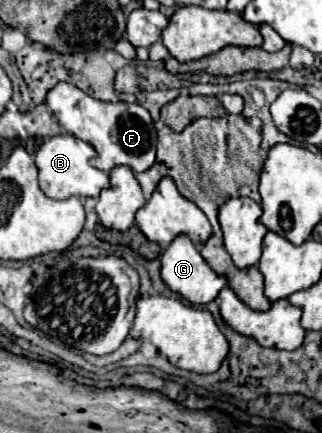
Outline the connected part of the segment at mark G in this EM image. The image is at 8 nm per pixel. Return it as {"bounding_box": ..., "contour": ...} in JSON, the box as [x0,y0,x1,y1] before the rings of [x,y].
{"bounding_box":[162,236,226,304],"contour":[[[176,236],[170,246],[166,248],[166,252],[162,254],[162,280],[166,282],[166,286],[184,296],[188,302],[192,304],[208,304],[212,300],[218,298],[220,290],[226,286],[226,278],[218,276],[200,256],[198,248],[190,242],[188,236]]]}

